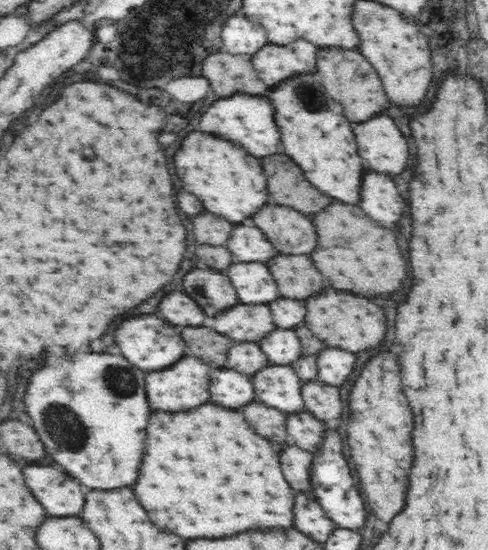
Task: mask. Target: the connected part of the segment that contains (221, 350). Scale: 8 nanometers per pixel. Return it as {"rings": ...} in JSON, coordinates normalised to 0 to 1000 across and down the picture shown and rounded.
{"rings":[[[373,596],[373,611],[381,611],[389,647],[410,647],[414,655],[426,655],[439,640],[439,662],[459,665],[467,636],[480,629],[480,618],[447,607],[434,596]]]}

